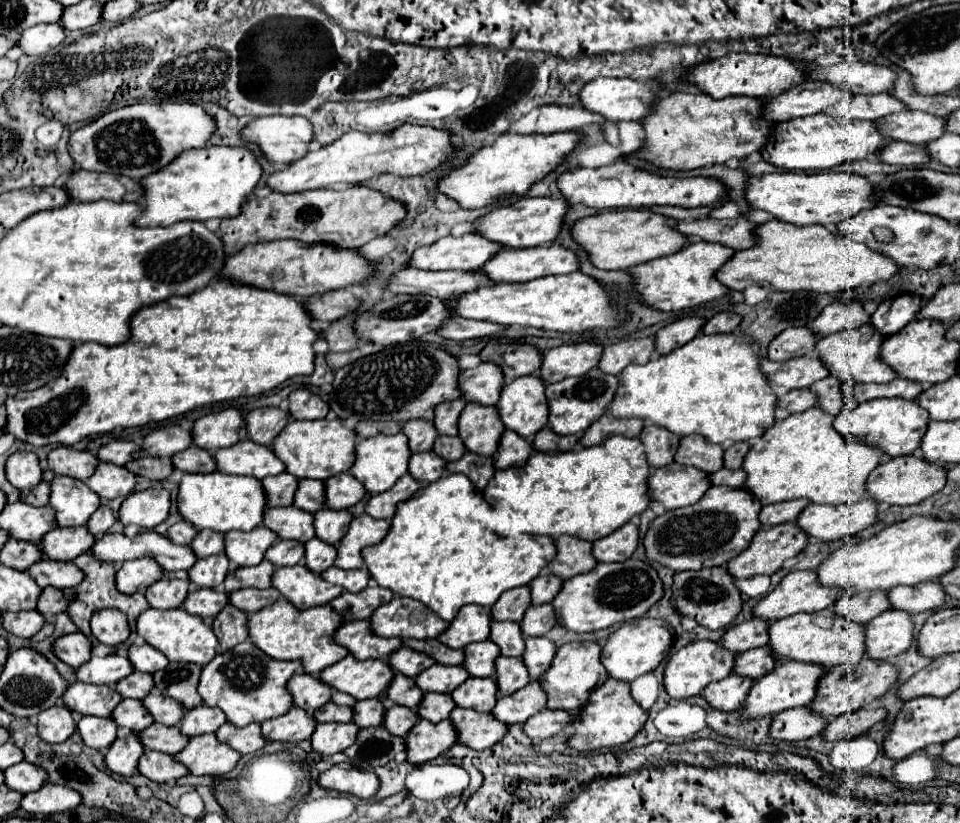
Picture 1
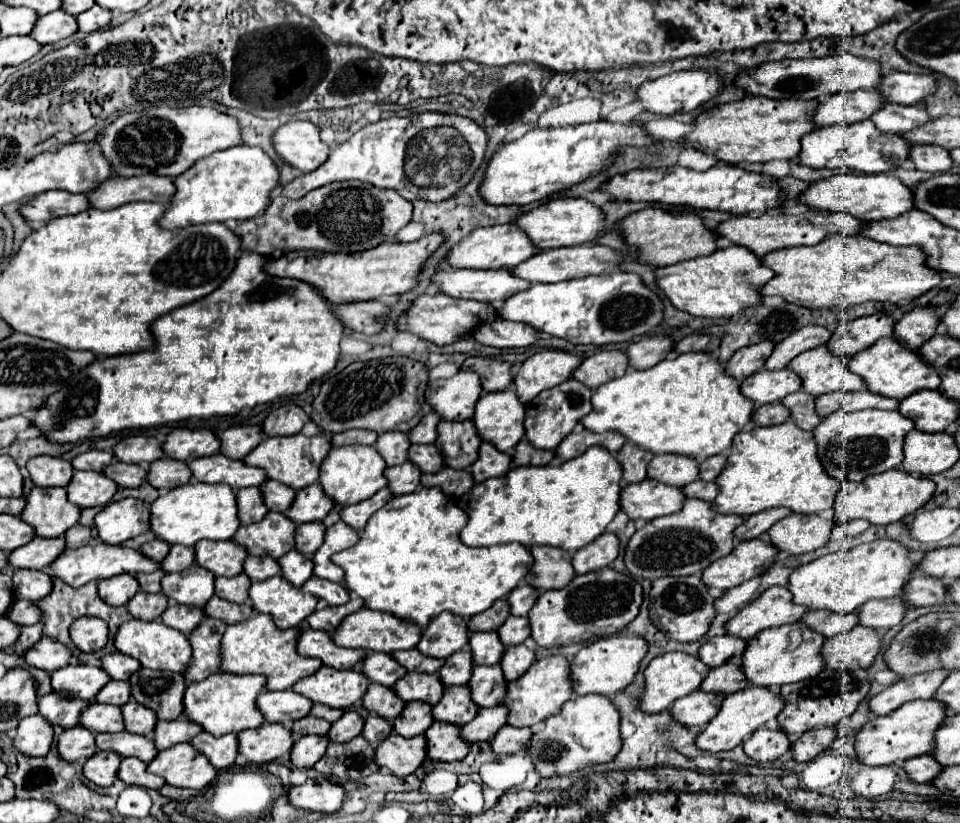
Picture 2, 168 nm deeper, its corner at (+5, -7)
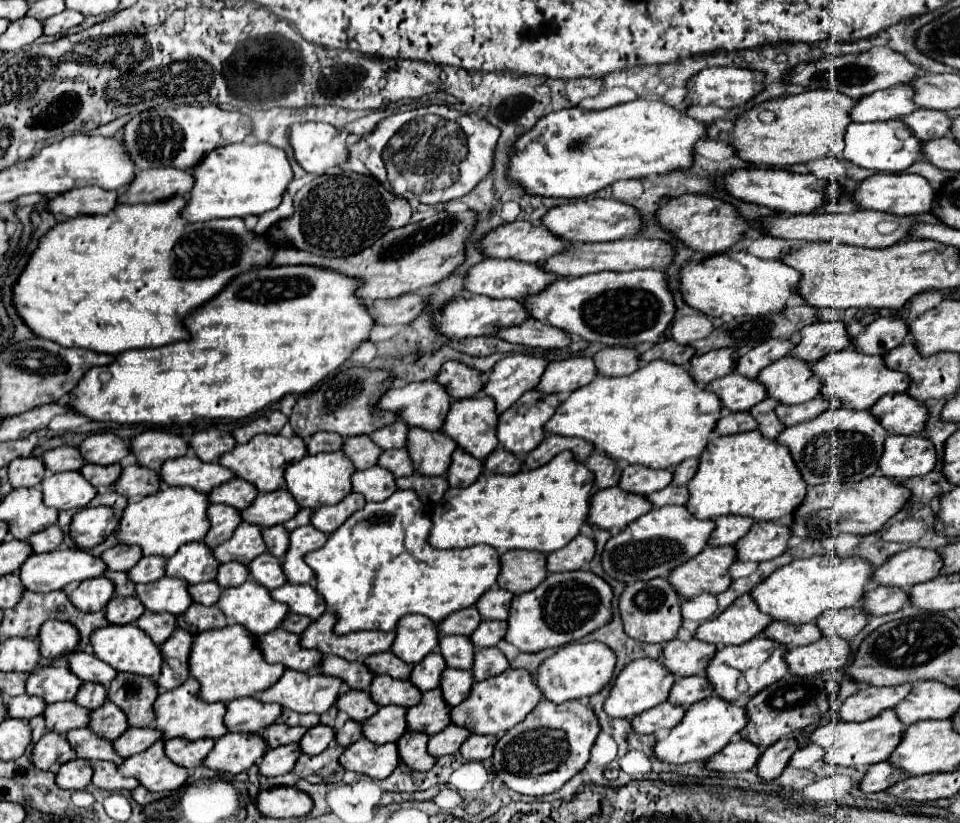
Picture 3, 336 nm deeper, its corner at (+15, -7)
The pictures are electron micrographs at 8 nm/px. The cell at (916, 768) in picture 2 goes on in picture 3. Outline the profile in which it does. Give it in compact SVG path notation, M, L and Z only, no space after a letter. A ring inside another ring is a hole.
M878 762L866 770L866 776L864 776L860 788L862 788L862 792L882 792L882 790L892 788L904 776L906 774L902 774L900 768L896 770L894 764Z

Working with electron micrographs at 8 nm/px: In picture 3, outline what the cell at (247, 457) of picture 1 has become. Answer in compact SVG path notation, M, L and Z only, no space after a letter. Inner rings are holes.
M188 454L184 458L166 460L160 478L168 486L190 486L200 492L210 492L218 484L224 484L226 480L234 480L234 472L230 472L226 466L218 462L202 462L194 454Z

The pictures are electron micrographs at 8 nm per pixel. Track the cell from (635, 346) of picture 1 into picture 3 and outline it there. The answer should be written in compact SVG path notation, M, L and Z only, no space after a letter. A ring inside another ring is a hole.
M576 356L568 360L556 360L550 362L542 382L538 388L542 392L556 392L556 394L570 394L586 384L590 384L596 378L598 370L592 358Z

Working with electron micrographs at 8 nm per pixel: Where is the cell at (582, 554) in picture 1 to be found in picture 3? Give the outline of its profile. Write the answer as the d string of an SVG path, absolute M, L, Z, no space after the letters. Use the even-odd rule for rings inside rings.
M508 550L500 556L502 570L498 576L498 586L514 594L524 594L542 584L548 576L546 554L528 550Z

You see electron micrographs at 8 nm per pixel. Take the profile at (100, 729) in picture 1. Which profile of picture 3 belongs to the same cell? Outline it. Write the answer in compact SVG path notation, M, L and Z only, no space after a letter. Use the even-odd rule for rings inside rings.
M46 732L32 750L32 762L36 764L36 768L50 772L58 772L58 766L66 764L74 756L76 752L58 732Z

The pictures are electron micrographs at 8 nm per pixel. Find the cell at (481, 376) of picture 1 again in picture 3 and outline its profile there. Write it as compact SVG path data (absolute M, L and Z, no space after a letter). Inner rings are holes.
M436 380L412 382L404 388L388 390L380 398L380 410L392 410L400 414L408 426L426 430L442 428L450 404L452 398L448 398L448 392L444 392L444 386L436 384Z

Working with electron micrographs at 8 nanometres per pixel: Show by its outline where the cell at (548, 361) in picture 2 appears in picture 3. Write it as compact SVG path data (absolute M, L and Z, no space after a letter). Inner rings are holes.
M530 354L506 356L494 366L492 376L482 392L494 398L496 412L500 414L508 410L524 392L540 384L546 366L548 360L542 356L530 356Z

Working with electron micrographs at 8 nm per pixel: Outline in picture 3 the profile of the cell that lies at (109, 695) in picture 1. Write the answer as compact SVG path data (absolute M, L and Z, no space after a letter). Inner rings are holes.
M22 694L16 698L8 700L8 716L10 718L20 718L20 720L30 720L34 716L44 714L46 708L46 700L42 700L40 696L30 696L30 694Z

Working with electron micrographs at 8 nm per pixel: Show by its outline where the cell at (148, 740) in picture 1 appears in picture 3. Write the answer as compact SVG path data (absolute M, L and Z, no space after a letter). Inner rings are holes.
M90 728L72 730L72 732L66 734L66 738L76 748L76 756L78 758L86 758L86 760L110 760L114 764L122 764L124 762L124 758L120 754L116 754L112 742L102 740Z

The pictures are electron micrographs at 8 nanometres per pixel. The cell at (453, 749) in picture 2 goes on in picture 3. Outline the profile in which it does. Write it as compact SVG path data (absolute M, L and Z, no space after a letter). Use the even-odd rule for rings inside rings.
M408 730L396 744L398 744L398 752L400 752L400 760L404 764L408 764L412 770L430 770L436 764L436 756L428 754L428 740L430 736L424 732L412 732Z

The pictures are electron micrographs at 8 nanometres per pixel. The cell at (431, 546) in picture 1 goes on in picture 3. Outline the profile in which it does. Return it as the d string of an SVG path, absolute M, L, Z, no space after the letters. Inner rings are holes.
M396 490L388 500L384 502L368 502L360 512L352 514L344 526L340 526L336 532L332 532L328 536L328 542L320 548L320 550L314 550L310 552L304 560L306 564L316 572L316 590L322 594L322 598L326 600L328 606L334 606L336 608L336 614L338 614L338 624L336 624L336 632L340 634L346 634L346 632L356 632L356 630L394 630L398 620L404 618L406 614L422 614L422 616L428 616L430 620L434 622L442 622L446 616L450 616L452 612L456 610L462 610L462 608L468 608L468 606L474 606L476 600L490 588L496 586L496 578L500 574L500 556L494 548L486 546L486 544L478 544L478 546L472 546L472 548L462 548L462 550L438 550L434 546L430 546L430 542L426 538L422 538L422 522L430 522L430 516L426 512L426 506L420 502L418 494L414 490Z

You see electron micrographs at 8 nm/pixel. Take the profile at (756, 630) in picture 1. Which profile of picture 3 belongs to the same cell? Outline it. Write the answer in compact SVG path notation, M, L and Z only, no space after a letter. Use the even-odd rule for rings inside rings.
M698 638L692 640L672 640L664 644L664 666L670 668L676 676L694 676L704 674L708 662L716 654L716 646L702 642Z

